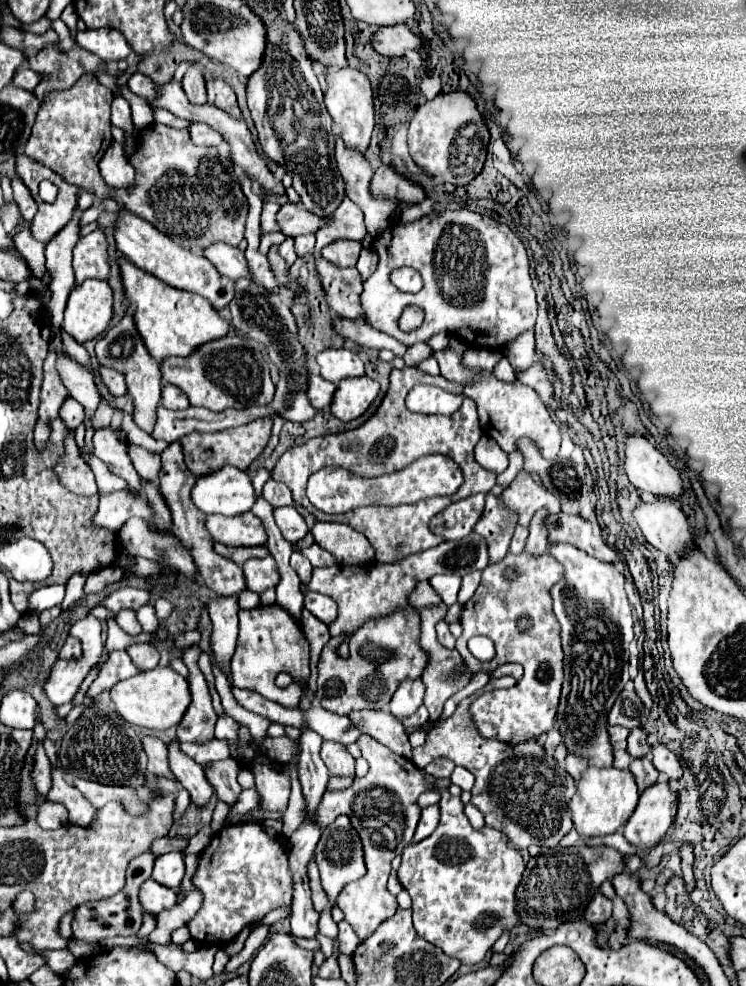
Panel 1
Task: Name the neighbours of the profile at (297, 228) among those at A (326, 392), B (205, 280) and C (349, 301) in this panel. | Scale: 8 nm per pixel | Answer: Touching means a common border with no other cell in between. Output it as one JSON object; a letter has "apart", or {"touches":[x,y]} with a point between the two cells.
{"A":"apart","B":"apart","C":"apart"}

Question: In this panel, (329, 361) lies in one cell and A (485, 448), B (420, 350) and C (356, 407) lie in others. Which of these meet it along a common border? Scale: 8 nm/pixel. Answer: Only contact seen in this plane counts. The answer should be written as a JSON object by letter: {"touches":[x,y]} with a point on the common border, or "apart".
{"A":"apart","B":"apart","C":{"touches":[351,377]}}

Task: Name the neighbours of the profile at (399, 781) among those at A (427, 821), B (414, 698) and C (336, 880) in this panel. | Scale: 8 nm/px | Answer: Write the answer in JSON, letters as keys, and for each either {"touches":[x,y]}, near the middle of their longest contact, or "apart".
{"A":{"touches":[416,825]},"B":"apart","C":{"touches":[362,848]}}

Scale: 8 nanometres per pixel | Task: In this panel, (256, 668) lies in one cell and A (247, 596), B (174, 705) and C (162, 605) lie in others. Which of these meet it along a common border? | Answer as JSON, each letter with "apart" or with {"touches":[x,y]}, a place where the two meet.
{"A":{"touches":[250,608]},"B":"apart","C":"apart"}

